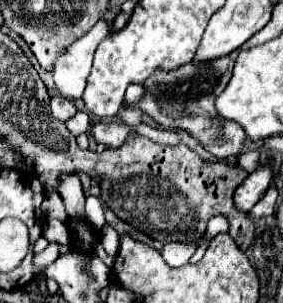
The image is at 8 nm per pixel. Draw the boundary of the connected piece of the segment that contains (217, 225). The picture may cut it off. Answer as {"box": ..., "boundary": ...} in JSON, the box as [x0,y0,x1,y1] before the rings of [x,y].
{"box":[200,216,228,250],"boundary":[[[214,216],[210,222],[208,222],[208,228],[206,228],[206,240],[204,240],[204,244],[200,246],[202,250],[206,250],[208,248],[208,244],[210,244],[210,240],[216,236],[216,234],[220,234],[220,232],[228,232],[228,220],[224,218],[224,216]]]}

